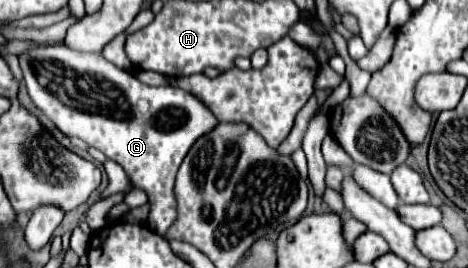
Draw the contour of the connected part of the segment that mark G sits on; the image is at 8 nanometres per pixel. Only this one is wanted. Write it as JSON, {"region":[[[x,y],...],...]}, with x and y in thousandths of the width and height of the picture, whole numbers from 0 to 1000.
{"region":[[[98,172],[98,179],[68,179],[38,209],[56,336],[77,388],[81,410],[98,425],[98,440],[141,507],[162,507],[179,522],[188,545],[209,552],[235,597],[252,604],[265,642],[274,649],[282,694],[303,701],[316,724],[321,799],[312,843],[333,858],[333,873],[350,881],[359,851],[380,821],[376,739],[372,739],[372,664],[376,642],[402,575],[406,545],[462,470],[462,433],[410,351],[372,328],[372,321],[342,321],[325,328],[299,313],[291,284],[278,269],[235,239],[222,224],[218,201],[158,201],[158,187],[141,187],[141,172]]]}

